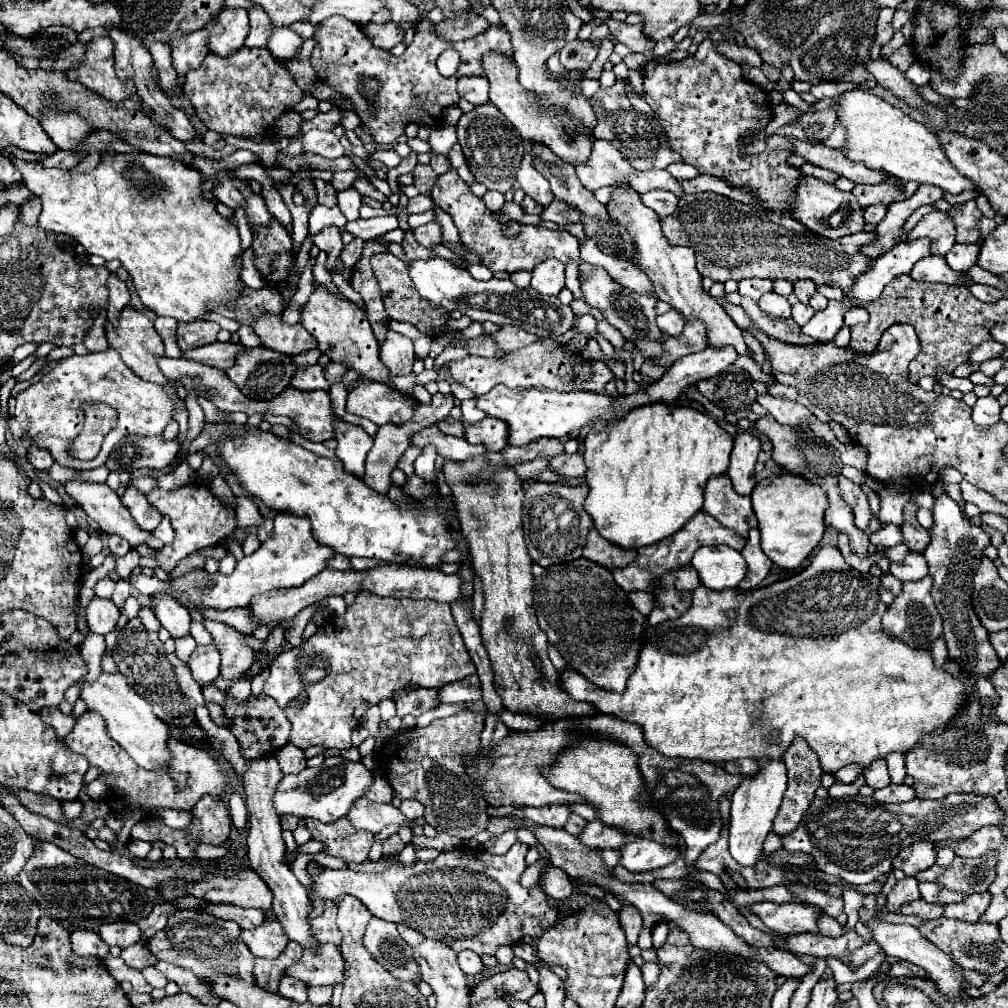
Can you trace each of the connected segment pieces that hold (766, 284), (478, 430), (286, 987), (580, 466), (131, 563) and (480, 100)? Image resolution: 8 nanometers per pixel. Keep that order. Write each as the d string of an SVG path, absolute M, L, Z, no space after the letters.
M749 278L749 280L741 280L739 282L739 294L747 296L755 302L759 302L759 298L767 292L773 292L773 282L771 280L761 280L761 278Z
M489 416L475 424L465 422L465 438L469 444L483 444L487 452L501 452L503 448L509 446L507 422L501 422Z
M289 976L281 978L279 994L285 996L285 998L289 998L289 1000L307 1002L307 990L309 990L309 986L305 986L305 982L301 982L297 978L289 978Z
M577 450L575 454L559 454L555 458L551 458L549 462L551 468L555 468L557 472L565 474L565 476L571 476L571 478L577 478L577 476L585 476L585 458L583 458L583 452Z
M131 550L125 556L115 556L113 554L113 558L115 558L115 574L123 580L127 580L131 576L131 570L135 566L139 566L139 552L137 550Z
M461 76L457 90L459 96L471 102L473 106L489 102L489 80L485 76Z

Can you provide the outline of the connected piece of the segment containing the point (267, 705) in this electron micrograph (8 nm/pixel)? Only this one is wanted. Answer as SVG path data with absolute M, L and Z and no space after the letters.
M261 694L259 698L251 698L249 706L235 704L227 696L225 716L233 720L231 732L239 740L243 756L247 756L247 758L255 758L255 756L261 756L261 754L271 754L271 752L275 752L277 748L281 748L289 742L289 730L291 730L289 720L285 718L283 710L277 706L277 702L269 696L265 696L265 694Z

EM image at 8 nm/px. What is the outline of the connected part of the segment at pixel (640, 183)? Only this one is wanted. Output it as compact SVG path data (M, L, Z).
M635 170L629 178L629 184L641 194L651 188L661 188L673 192L675 196L683 196L679 182L667 170Z

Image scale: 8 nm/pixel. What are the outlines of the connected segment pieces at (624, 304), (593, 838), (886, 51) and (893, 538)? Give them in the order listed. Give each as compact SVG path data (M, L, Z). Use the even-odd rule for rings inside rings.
M581 262L579 274L581 274L583 300L591 308L601 310L607 316L609 324L619 328L625 338L635 340L637 348L645 354L645 358L659 358L659 354L661 354L661 344L659 344L661 330L655 324L655 318L657 318L655 304L657 304L657 300L653 300L651 296L633 294L633 292L627 294L627 290L619 282L613 282L613 278L609 278L609 274L605 274L605 270L601 270L599 266L589 266L587 262Z
M599 820L587 822L579 838L581 842L585 842L585 846L593 846L593 848L621 848L625 844L623 832L619 832L617 828L605 826Z
M899 30L899 32L895 32L895 36L881 48L881 56L885 58L885 56L893 54L901 44L905 44L905 38L903 38L903 34L901 34L901 30Z
M885 524L881 530L877 530L877 532L873 532L871 536L869 536L869 542L873 544L873 546L883 546L883 548L889 548L889 546L895 546L895 544L899 544L901 542L901 534L899 534L899 526L895 526L895 524Z

